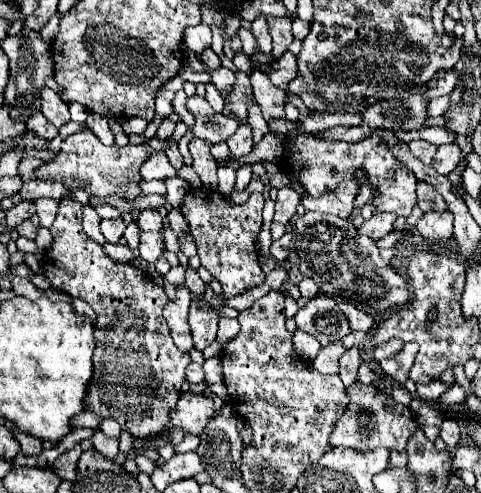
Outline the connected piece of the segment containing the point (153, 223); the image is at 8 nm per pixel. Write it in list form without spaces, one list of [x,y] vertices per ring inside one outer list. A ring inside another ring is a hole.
[[[153,208],[143,210],[143,212],[141,212],[141,216],[139,216],[139,220],[137,220],[137,224],[141,226],[141,230],[143,230],[143,232],[149,232],[149,230],[157,232],[157,230],[161,230],[161,228],[163,228],[161,214],[159,214],[157,210],[153,210]]]

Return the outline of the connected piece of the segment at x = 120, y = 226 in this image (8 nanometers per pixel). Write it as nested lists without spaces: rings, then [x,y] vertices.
[[[101,220],[101,232],[107,242],[117,244],[125,232],[125,222],[123,220]]]

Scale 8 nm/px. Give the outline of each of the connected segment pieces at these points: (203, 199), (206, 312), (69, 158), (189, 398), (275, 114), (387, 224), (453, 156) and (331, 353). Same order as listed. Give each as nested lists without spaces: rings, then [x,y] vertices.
[[[191,190],[185,194],[181,214],[189,222],[189,234],[197,244],[197,256],[201,266],[211,272],[215,280],[223,286],[225,298],[233,298],[241,292],[247,292],[259,284],[263,284],[265,274],[259,268],[259,256],[255,248],[255,238],[261,230],[263,218],[263,196],[253,192],[243,206],[233,206],[215,190]]]
[[[193,300],[191,308],[189,308],[189,326],[193,332],[193,342],[195,348],[201,352],[203,348],[207,348],[215,336],[217,336],[217,322],[219,316],[211,310],[211,306],[207,306],[203,300]]]
[[[75,132],[71,134],[67,140],[63,140],[61,144],[61,152],[55,160],[43,164],[37,170],[37,176],[41,180],[51,180],[61,182],[73,190],[87,190],[87,194],[93,194],[95,198],[109,198],[109,196],[119,196],[123,200],[135,200],[137,196],[141,196],[141,176],[139,176],[139,168],[141,164],[147,160],[149,154],[163,154],[169,148],[169,142],[161,142],[157,138],[151,138],[147,146],[141,144],[129,144],[123,148],[117,146],[105,146],[101,144],[101,140],[89,132]]]
[[[183,392],[177,408],[173,408],[173,414],[169,414],[169,430],[179,428],[183,434],[201,436],[213,416],[215,406],[211,398],[207,398],[205,394]]]
[[[255,70],[251,74],[251,88],[257,104],[263,110],[263,118],[271,122],[273,118],[285,118],[285,98],[287,94],[275,88],[263,70]]]
[[[375,214],[375,216],[371,216],[369,220],[365,220],[365,222],[357,228],[357,232],[369,236],[371,240],[381,240],[381,238],[385,238],[385,236],[393,230],[395,218],[397,218],[395,214]]]
[[[447,144],[447,146],[439,146],[437,148],[437,154],[431,162],[431,166],[437,170],[437,174],[441,176],[449,176],[449,172],[455,170],[455,166],[459,164],[459,158],[461,158],[461,152],[455,144]]]
[[[341,342],[327,344],[319,350],[319,354],[313,360],[313,368],[317,368],[321,374],[337,374],[339,372],[339,356],[345,352],[345,346]]]

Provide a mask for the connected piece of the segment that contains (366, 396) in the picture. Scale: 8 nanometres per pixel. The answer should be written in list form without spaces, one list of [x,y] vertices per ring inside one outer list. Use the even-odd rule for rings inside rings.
[[[361,382],[349,386],[347,396],[349,396],[349,404],[343,416],[337,420],[335,430],[329,438],[331,448],[351,448],[359,452],[371,451],[379,446],[393,448],[393,450],[405,448],[409,436],[417,430],[409,406],[397,404],[391,396],[383,394],[373,384],[361,384]]]

